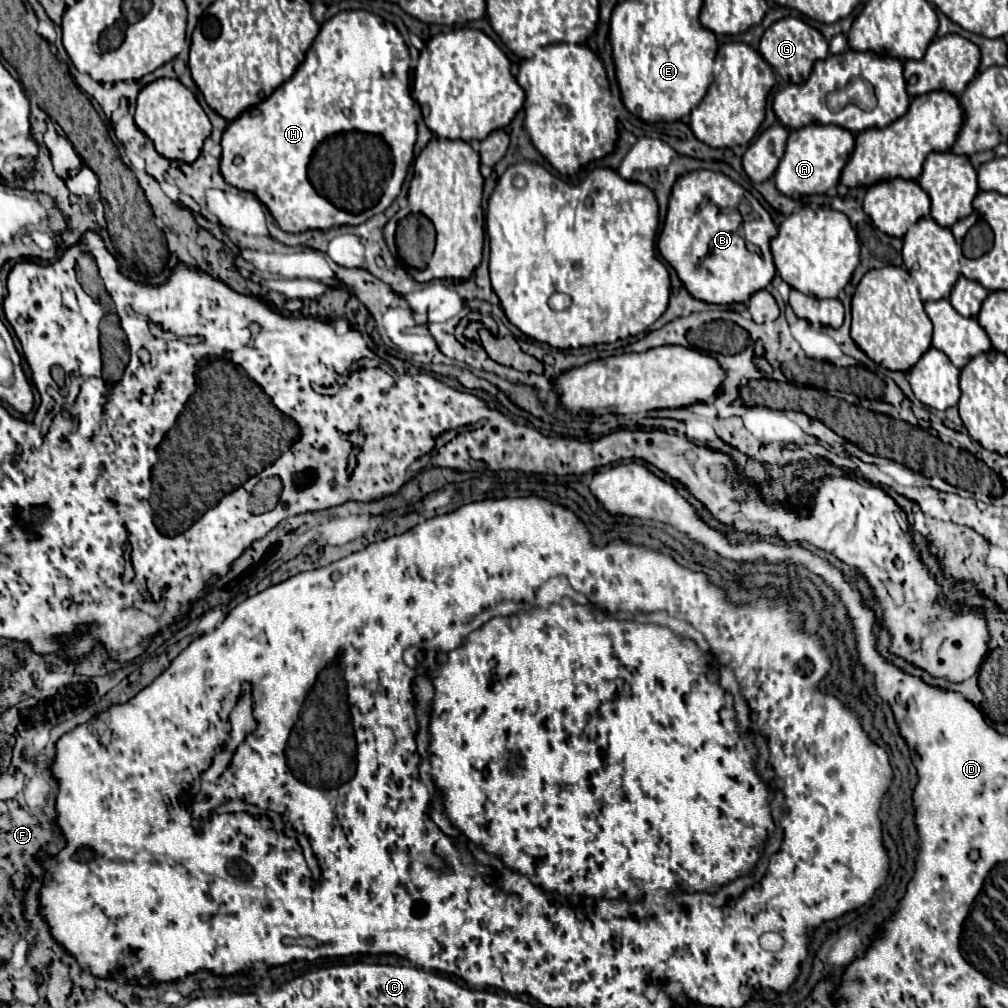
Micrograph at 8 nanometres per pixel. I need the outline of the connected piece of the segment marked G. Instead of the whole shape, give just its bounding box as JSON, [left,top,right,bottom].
[759,17,829,83]

